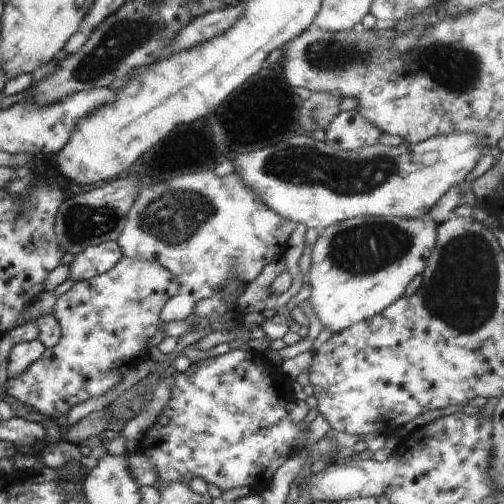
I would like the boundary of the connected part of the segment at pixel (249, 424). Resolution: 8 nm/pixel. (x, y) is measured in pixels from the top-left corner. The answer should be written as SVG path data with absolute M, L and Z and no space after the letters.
M231 349L228 353L198 363L184 363L174 370L170 400L136 447L154 464L158 474L155 487L160 493L174 482L189 484L194 478L214 484L222 492L232 489L239 493L261 495L271 487L274 474L287 461L287 457L298 450L298 446L305 446L310 438L303 422L294 424L286 412L292 393L286 389L290 386L280 384L279 370L275 370L279 366L261 352Z

